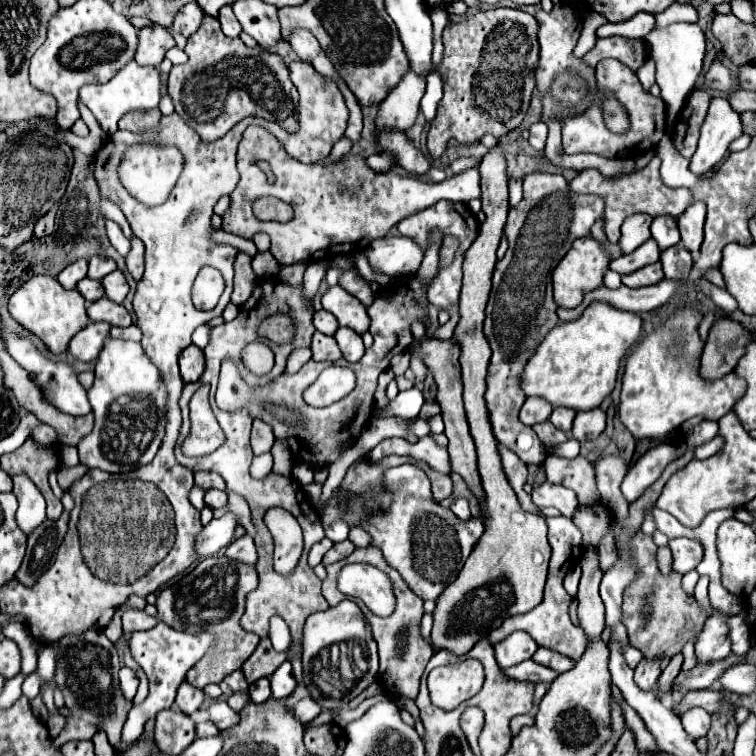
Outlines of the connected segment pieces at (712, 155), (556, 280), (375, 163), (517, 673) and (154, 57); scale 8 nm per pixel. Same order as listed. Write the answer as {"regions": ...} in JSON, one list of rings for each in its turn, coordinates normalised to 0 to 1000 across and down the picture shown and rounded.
{"regions":[[[[944,128],[939,134],[937,152],[926,171],[926,187],[923,187],[921,202],[913,213],[913,224],[921,231],[939,226],[947,216],[952,216],[958,210],[966,189],[971,184],[976,184],[979,179],[984,179],[979,149],[974,149],[968,144],[963,131]]],[[[783,313],[762,316],[757,321],[757,329],[746,337],[746,343],[738,348],[738,353],[730,361],[735,401],[741,406],[751,406],[751,409],[765,406],[778,385],[786,385],[796,377],[804,351],[807,351],[807,337],[802,335],[802,329],[788,316],[783,316]]],[[[500,202],[500,205],[492,205],[484,210],[487,221],[492,221],[495,226],[513,226],[519,218],[521,218],[521,208],[513,205],[513,202]]],[[[704,872],[693,874],[693,877],[685,877],[683,882],[672,882],[672,888],[667,888],[675,898],[683,898],[683,901],[701,901],[701,903],[730,903],[735,898],[735,888],[733,885],[725,885],[720,880],[712,880],[706,877]]],[[[198,33],[185,38],[183,44],[183,65],[180,65],[180,83],[183,86],[201,86],[209,89],[222,65],[233,60],[228,44],[220,36]]]]}

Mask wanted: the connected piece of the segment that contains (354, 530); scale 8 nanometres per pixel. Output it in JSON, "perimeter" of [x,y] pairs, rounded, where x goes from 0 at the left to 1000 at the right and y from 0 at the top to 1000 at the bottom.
{"perimeter":[[[476,694],[474,697],[463,697],[463,708],[460,713],[471,721],[471,724],[484,724],[484,721],[492,721],[492,710],[484,700],[479,700]]]}

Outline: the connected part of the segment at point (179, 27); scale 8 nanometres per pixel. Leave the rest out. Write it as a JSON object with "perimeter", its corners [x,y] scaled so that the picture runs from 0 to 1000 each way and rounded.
{"perimeter":[[[249,4],[246,9],[241,9],[241,15],[233,20],[230,33],[225,36],[225,41],[235,41],[243,49],[251,49],[254,44],[259,44],[259,38],[265,36],[270,22],[270,15],[265,12],[262,4]]]}

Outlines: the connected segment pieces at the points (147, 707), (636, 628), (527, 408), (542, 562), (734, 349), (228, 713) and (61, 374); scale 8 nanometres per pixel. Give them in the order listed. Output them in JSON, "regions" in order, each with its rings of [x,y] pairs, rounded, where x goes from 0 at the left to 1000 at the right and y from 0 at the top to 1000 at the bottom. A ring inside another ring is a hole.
{"regions":[[[[209,821],[204,832],[196,835],[180,835],[175,837],[172,845],[172,861],[177,874],[190,885],[198,901],[198,917],[188,933],[176,933],[169,943],[169,951],[161,964],[161,988],[172,988],[185,972],[190,956],[204,948],[214,938],[225,938],[230,925],[233,925],[233,911],[246,896],[246,888],[286,851],[286,840],[278,835],[262,835],[262,837],[249,837],[249,835],[233,835],[230,829],[222,829],[217,821]]],[[[844,702],[833,716],[833,726],[841,739],[844,766],[836,774],[831,774],[825,782],[823,824],[831,832],[833,853],[847,858],[852,869],[884,874],[889,872],[889,866],[899,864],[913,845],[921,848],[921,840],[926,840],[937,819],[937,808],[921,798],[918,787],[902,782],[902,771],[899,771],[902,761],[897,758],[876,761],[870,755],[870,745],[868,745],[870,724],[862,708]]],[[[799,398],[780,401],[767,422],[735,430],[720,451],[709,459],[709,467],[698,475],[688,509],[696,522],[696,533],[688,544],[693,562],[709,562],[728,552],[733,538],[754,538],[762,544],[778,544],[796,533],[815,509],[815,496],[823,472],[839,459],[849,443],[849,422],[841,414],[823,411]],[[725,530],[730,533],[725,533]]],[[[659,189],[640,205],[632,224],[638,231],[638,279],[643,282],[643,292],[635,298],[635,308],[624,327],[616,332],[614,377],[608,388],[608,427],[598,448],[611,462],[608,480],[614,504],[614,541],[622,562],[622,575],[632,597],[632,626],[640,644],[638,676],[640,681],[646,681],[646,687],[640,687],[640,708],[630,718],[603,769],[595,771],[577,795],[571,851],[582,858],[598,861],[601,866],[616,866],[635,845],[646,843],[648,835],[661,829],[669,816],[706,806],[720,790],[720,771],[728,739],[722,687],[688,671],[688,663],[683,660],[683,652],[677,649],[667,628],[659,583],[651,573],[648,546],[640,530],[643,488],[648,478],[648,459],[638,440],[640,406],[651,377],[648,369],[656,348],[656,329],[672,287],[672,231],[669,200],[664,189]]],[[[960,419],[950,422],[939,435],[937,451],[926,472],[926,499],[931,504],[947,504],[968,493],[989,451],[995,448],[979,427]]],[[[286,927],[278,933],[275,938],[278,943],[278,951],[283,954],[283,959],[296,967],[299,962],[310,962],[312,956],[317,956],[317,943],[310,940],[299,927]]],[[[3,430],[3,448],[5,448],[5,459],[8,459],[8,464],[16,470],[16,475],[40,493],[42,504],[50,509],[50,515],[66,528],[66,533],[69,533],[77,544],[93,546],[93,549],[106,549],[106,546],[119,546],[119,544],[122,544],[122,538],[119,538],[119,533],[116,533],[114,515],[106,509],[103,493],[98,491],[95,483],[90,483],[87,478],[69,478],[69,475],[58,472],[58,470],[53,467],[53,462],[48,462],[48,456],[45,456],[40,448],[26,446],[26,443],[21,443],[21,440],[13,440],[5,430]]]]}

